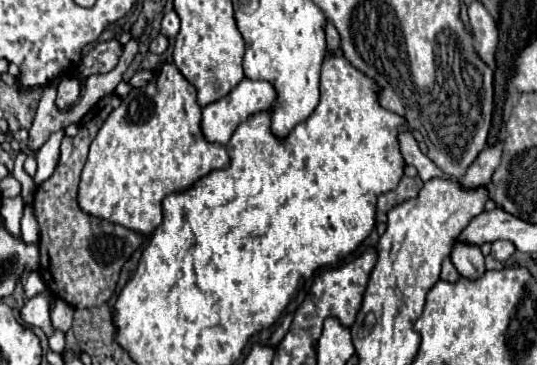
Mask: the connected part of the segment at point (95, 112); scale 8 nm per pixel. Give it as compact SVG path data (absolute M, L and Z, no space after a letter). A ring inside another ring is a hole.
M116 93L102 97L78 123L76 137L64 137L60 147L60 161L54 175L44 181L34 195L34 211L40 223L40 267L38 273L46 281L50 293L58 299L64 299L76 309L98 307L110 299L114 293L118 275L126 259L142 247L148 239L136 231L130 231L120 225L106 223L104 219L92 217L78 207L76 193L82 167L86 163L88 147L94 141L104 119L120 105Z

